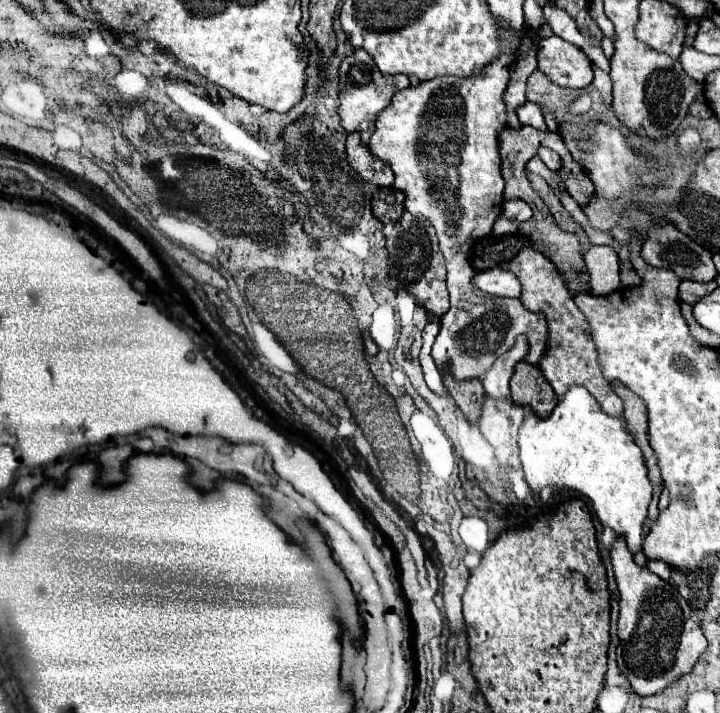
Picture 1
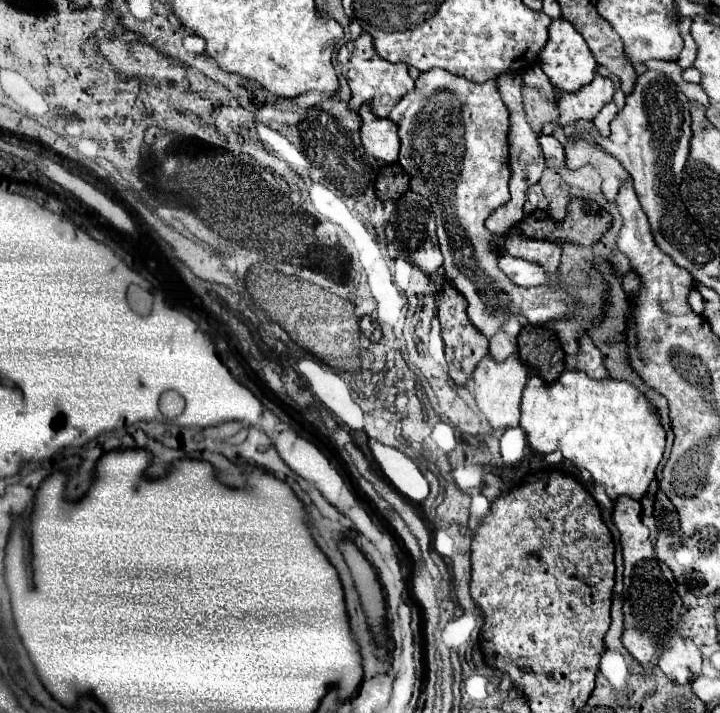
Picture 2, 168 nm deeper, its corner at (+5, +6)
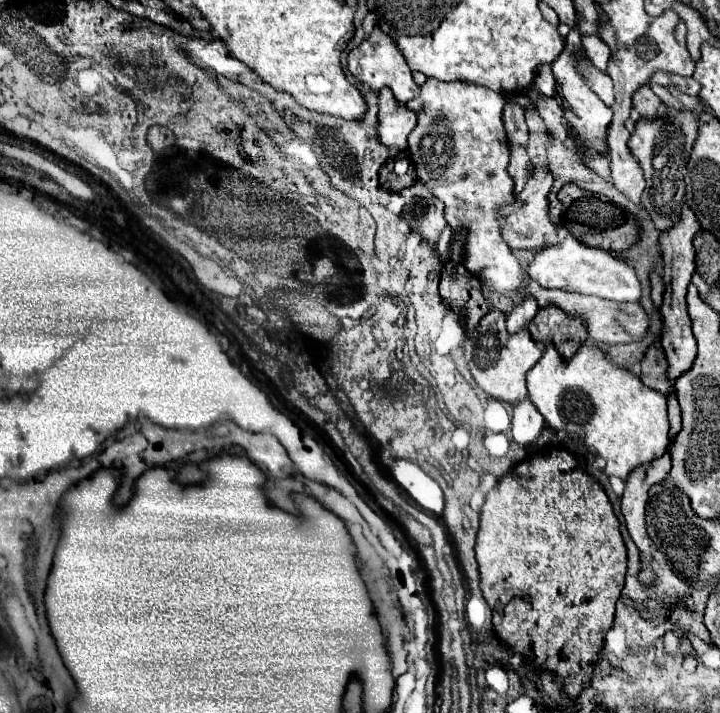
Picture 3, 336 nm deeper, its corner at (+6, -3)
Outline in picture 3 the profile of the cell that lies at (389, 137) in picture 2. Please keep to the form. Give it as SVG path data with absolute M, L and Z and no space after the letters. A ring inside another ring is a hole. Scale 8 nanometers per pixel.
M389 89L379 91L379 115L377 115L377 137L379 143L385 147L393 147L397 151L407 149L407 135L415 127L415 115L399 105L391 97Z

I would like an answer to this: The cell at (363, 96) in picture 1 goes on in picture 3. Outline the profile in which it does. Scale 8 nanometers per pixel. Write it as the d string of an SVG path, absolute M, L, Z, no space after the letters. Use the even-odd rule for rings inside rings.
M373 29L373 33L359 47L349 51L347 69L359 83L365 83L373 93L379 93L383 87L389 87L393 91L397 105L405 105L407 101L419 95L419 87L415 85L411 69L407 69L407 63L403 61L403 55L395 49L395 45L391 45L391 37L379 33L379 29Z

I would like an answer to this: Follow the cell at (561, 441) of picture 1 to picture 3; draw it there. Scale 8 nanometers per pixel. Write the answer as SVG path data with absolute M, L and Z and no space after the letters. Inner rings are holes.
M583 345L571 361L559 359L555 349L547 347L537 365L527 373L527 391L549 429L577 437L583 447L607 461L603 469L607 477L627 481L633 469L665 455L669 443L667 399L645 387L631 371L611 363L595 345Z

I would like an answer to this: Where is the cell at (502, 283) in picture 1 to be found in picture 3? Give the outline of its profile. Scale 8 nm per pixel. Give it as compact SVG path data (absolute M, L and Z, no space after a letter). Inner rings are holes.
M567 235L557 247L539 251L527 263L527 275L545 289L561 289L567 293L595 295L601 299L633 301L633 303L639 301L641 297L641 285L631 267L627 267L625 263L619 263L617 259L613 259L613 255L609 255L603 249L591 249L587 245L581 245L571 235Z

